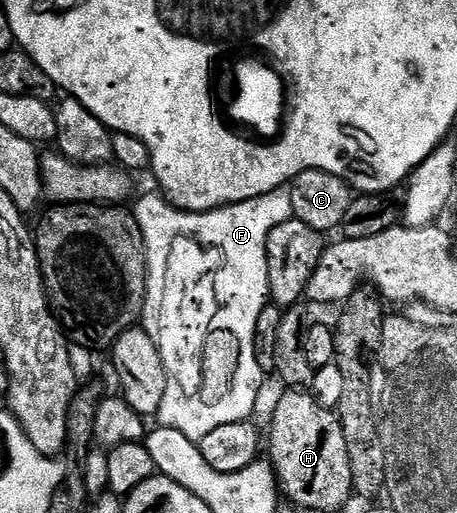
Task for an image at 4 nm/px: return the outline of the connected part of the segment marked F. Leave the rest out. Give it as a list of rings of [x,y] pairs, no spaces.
[[[286,188],[274,189],[260,197],[254,197],[248,201],[241,203],[233,203],[232,205],[222,205],[219,209],[210,209],[204,213],[190,213],[188,209],[178,209],[176,205],[171,204],[166,196],[160,195],[158,192],[147,193],[140,199],[136,205],[133,205],[133,212],[137,223],[141,227],[141,235],[145,243],[145,251],[147,252],[147,298],[145,299],[145,307],[143,308],[143,316],[141,319],[173,319],[165,325],[171,325],[169,329],[177,329],[175,325],[179,323],[183,327],[181,321],[195,321],[193,327],[195,331],[199,329],[199,339],[201,341],[207,335],[213,335],[219,329],[219,323],[223,319],[223,327],[229,327],[229,357],[227,361],[217,361],[217,379],[207,379],[209,387],[197,387],[191,397],[181,395],[181,391],[177,391],[175,387],[165,387],[165,399],[161,399],[161,407],[157,414],[157,421],[160,426],[165,428],[172,428],[174,431],[181,431],[181,434],[188,437],[193,442],[198,442],[205,439],[205,435],[209,435],[209,431],[215,430],[217,427],[225,427],[225,423],[237,423],[238,421],[248,420],[252,415],[251,412],[255,409],[255,404],[259,401],[259,380],[265,377],[264,370],[260,369],[257,359],[255,358],[255,328],[257,327],[257,315],[261,315],[261,311],[269,304],[269,275],[267,274],[267,240],[269,239],[269,231],[273,231],[273,227],[277,227],[277,223],[285,223],[292,220],[293,217],[293,203],[291,202],[290,192]]]

